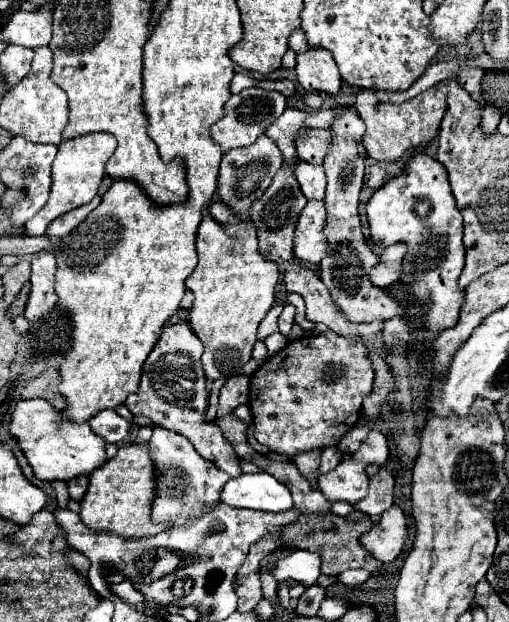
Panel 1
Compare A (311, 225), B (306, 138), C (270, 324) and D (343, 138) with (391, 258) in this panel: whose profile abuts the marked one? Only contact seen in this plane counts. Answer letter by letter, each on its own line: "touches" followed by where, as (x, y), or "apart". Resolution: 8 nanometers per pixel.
A: apart
B: apart
C: apart
D: touches (370, 277)

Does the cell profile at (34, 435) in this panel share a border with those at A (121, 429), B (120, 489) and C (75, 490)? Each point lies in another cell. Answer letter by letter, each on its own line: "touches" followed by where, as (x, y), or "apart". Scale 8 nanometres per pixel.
A: touches (96, 433)
B: touches (98, 467)
C: touches (76, 476)

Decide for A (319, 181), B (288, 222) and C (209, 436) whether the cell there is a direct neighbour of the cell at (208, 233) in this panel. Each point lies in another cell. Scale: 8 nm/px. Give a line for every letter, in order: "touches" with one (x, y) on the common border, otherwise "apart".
A: apart
B: touches (258, 247)
C: touches (202, 351)

